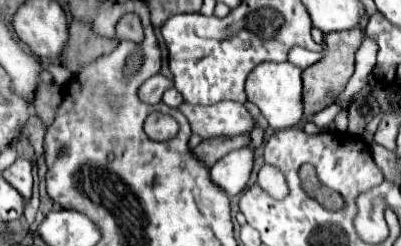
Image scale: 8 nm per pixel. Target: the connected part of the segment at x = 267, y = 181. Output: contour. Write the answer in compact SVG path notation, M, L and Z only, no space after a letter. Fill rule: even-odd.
M265 164L257 174L257 186L261 186L271 198L281 200L287 196L287 182L275 166Z

